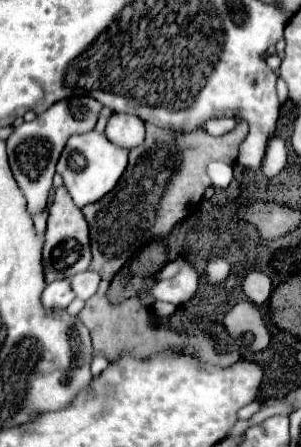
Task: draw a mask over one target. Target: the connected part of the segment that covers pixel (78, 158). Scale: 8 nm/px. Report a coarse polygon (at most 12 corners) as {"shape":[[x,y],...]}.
{"shape":[[73,135],[57,173],[77,207],[117,185],[129,149]]}

